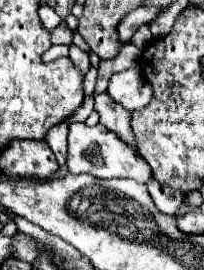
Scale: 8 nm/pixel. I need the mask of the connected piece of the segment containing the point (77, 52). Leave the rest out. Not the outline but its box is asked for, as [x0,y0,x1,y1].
[69,45,91,75]

